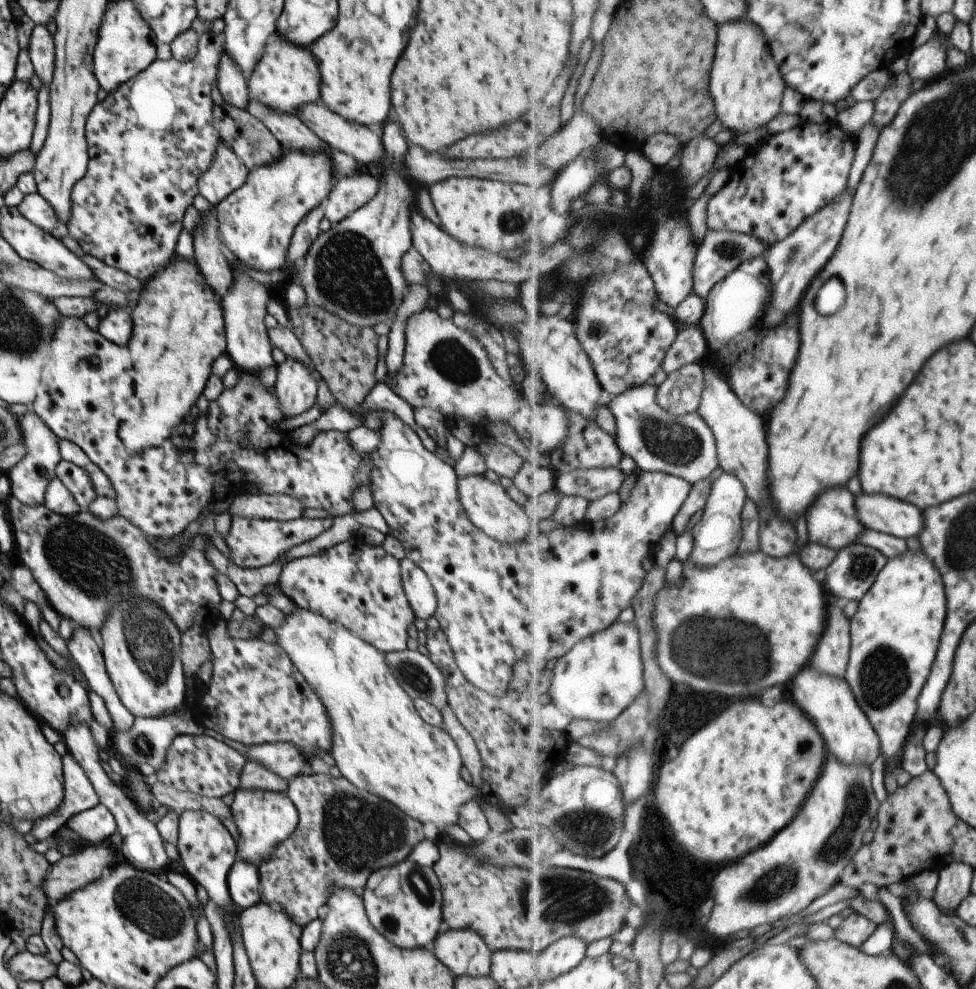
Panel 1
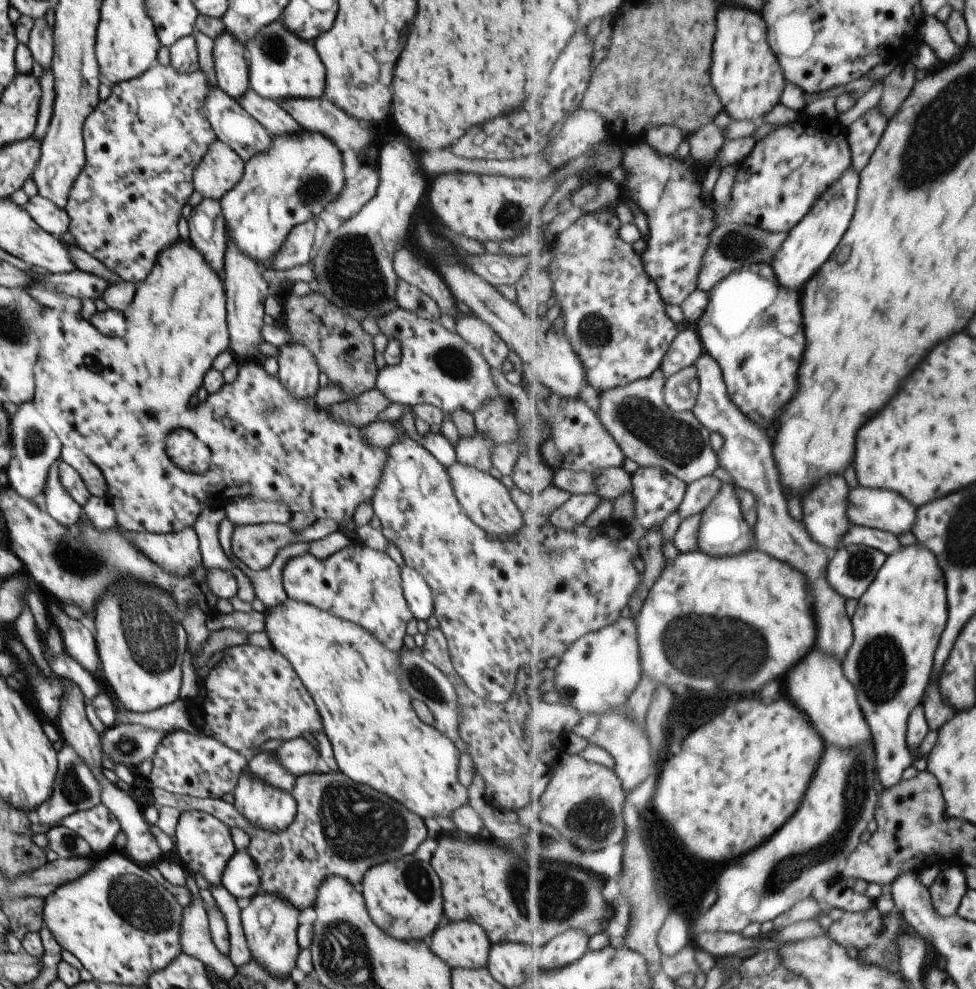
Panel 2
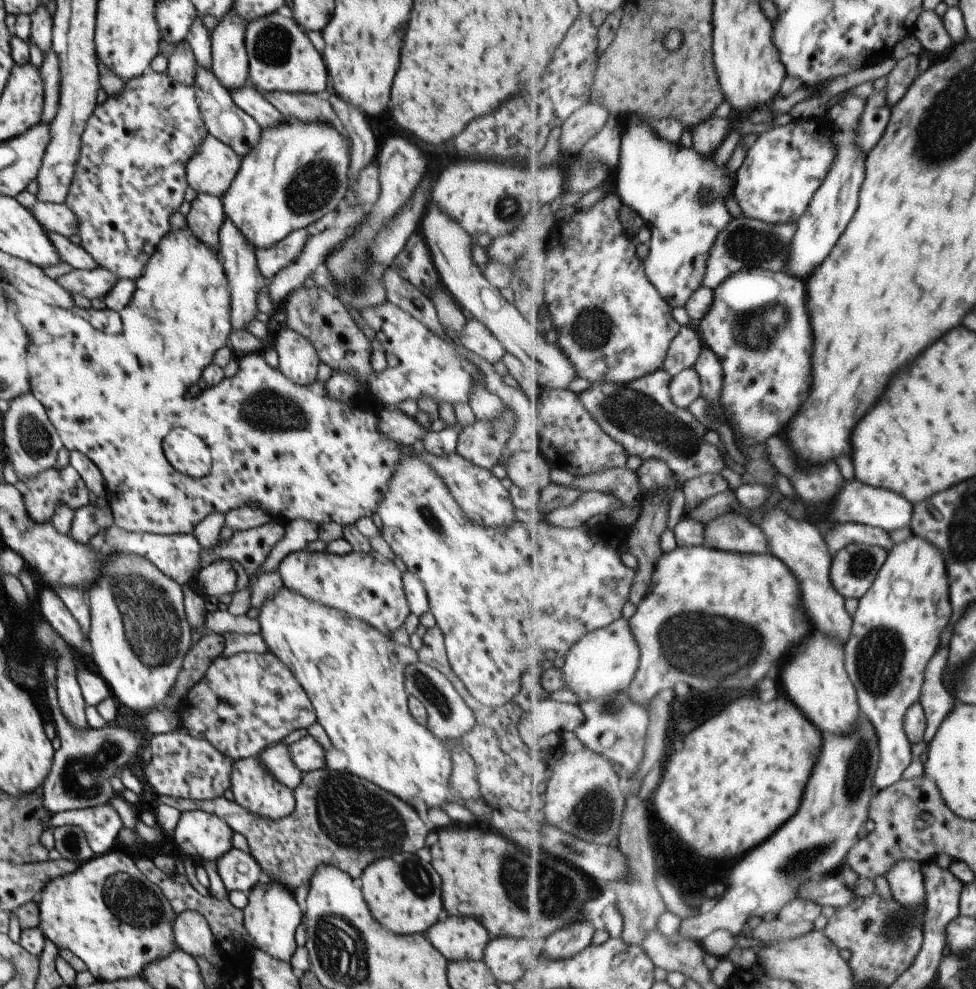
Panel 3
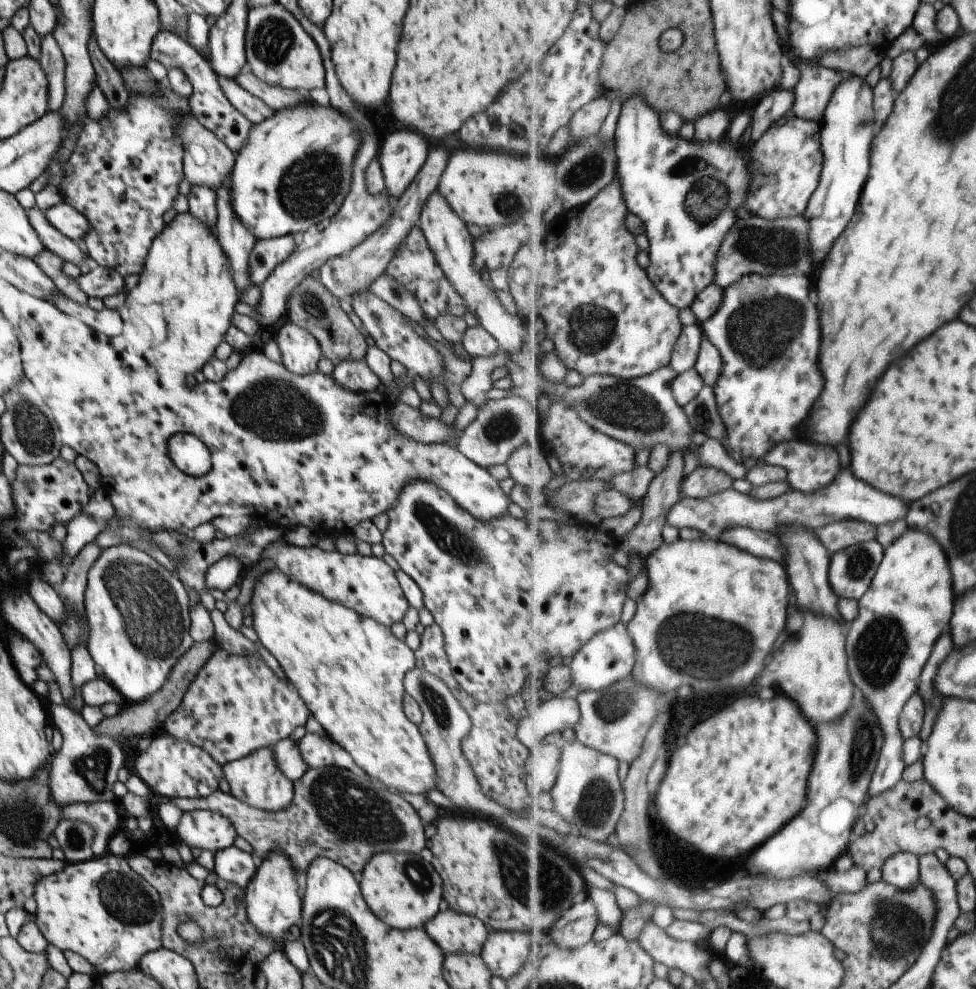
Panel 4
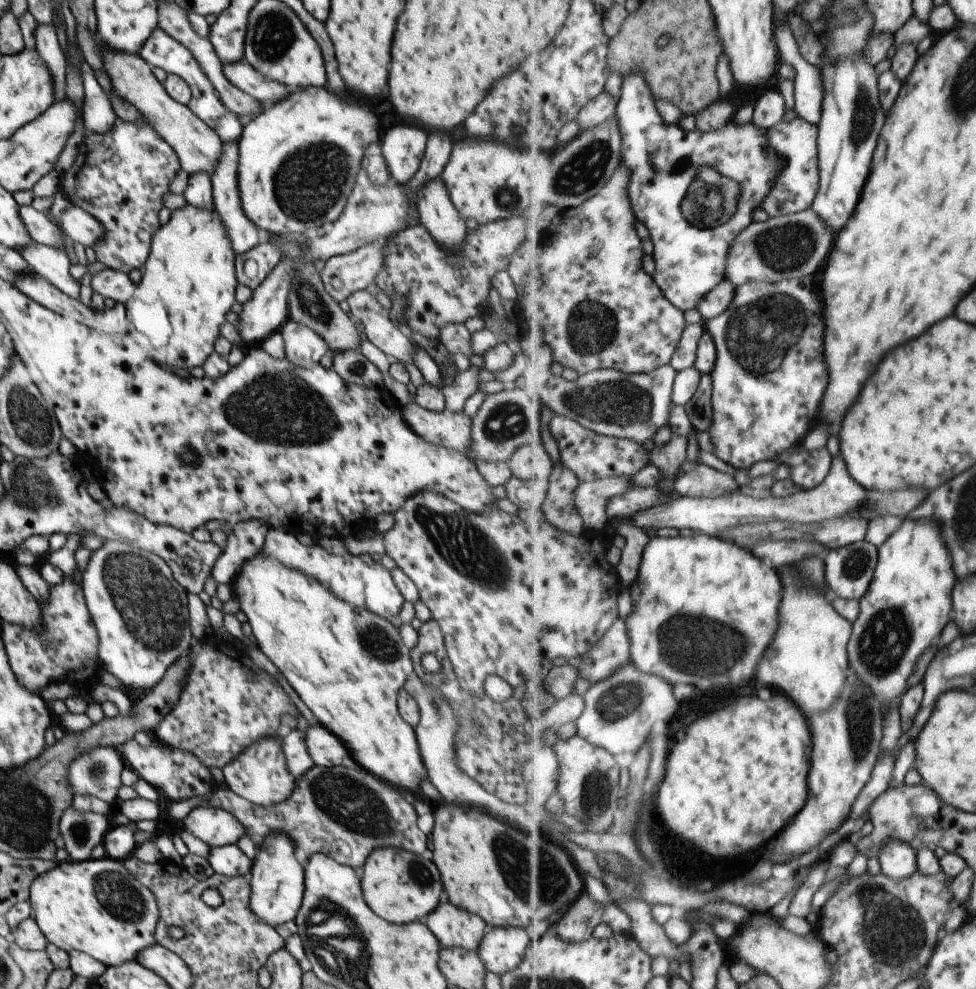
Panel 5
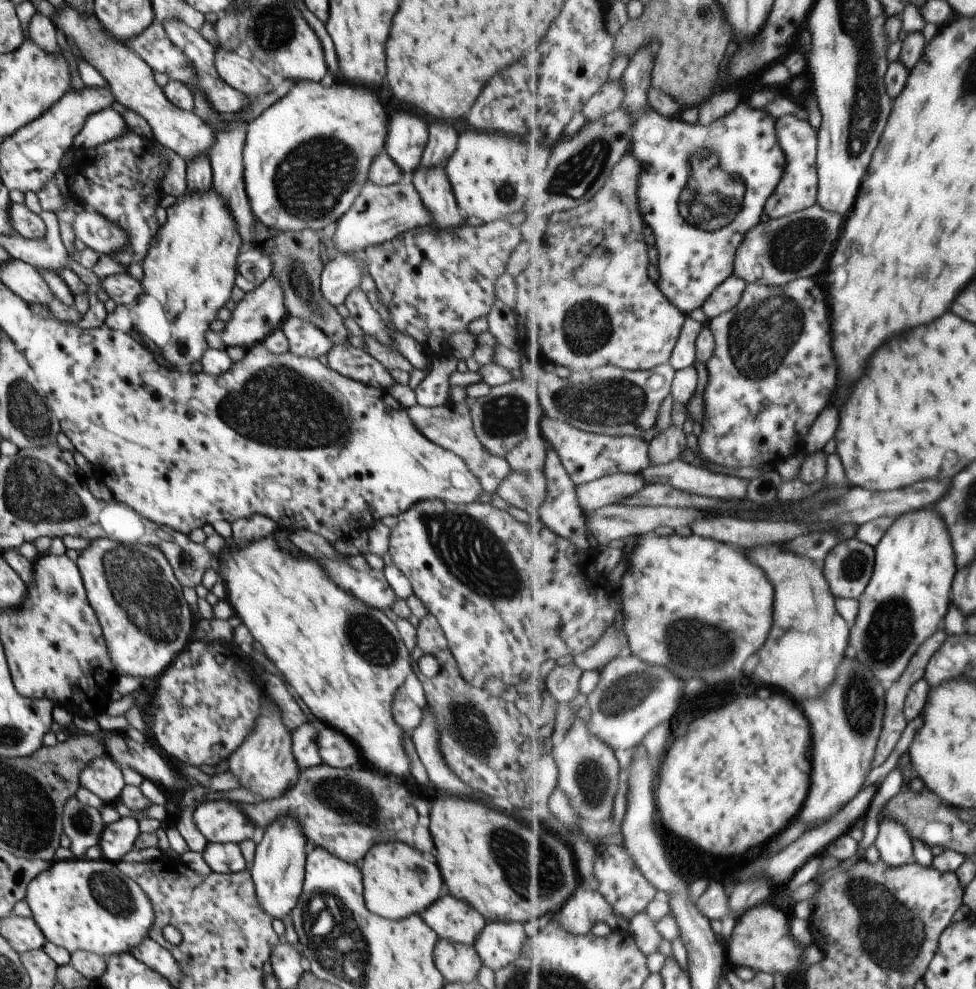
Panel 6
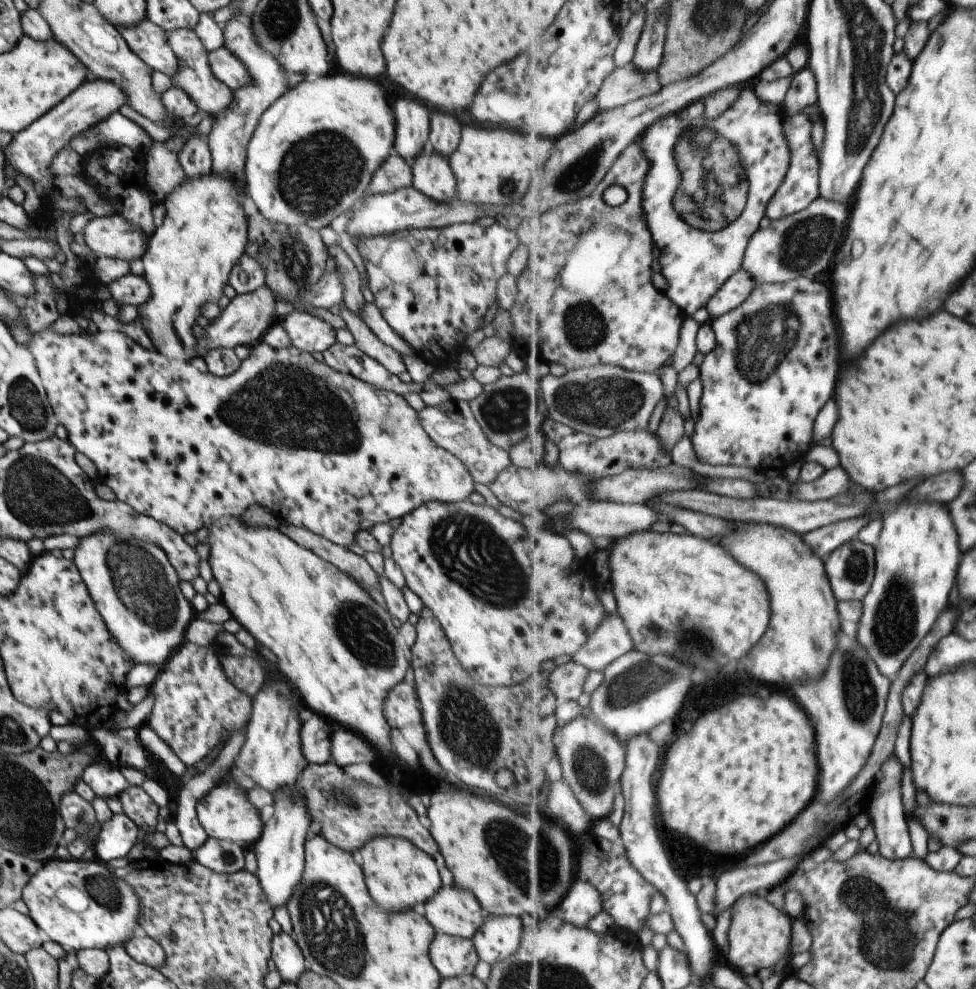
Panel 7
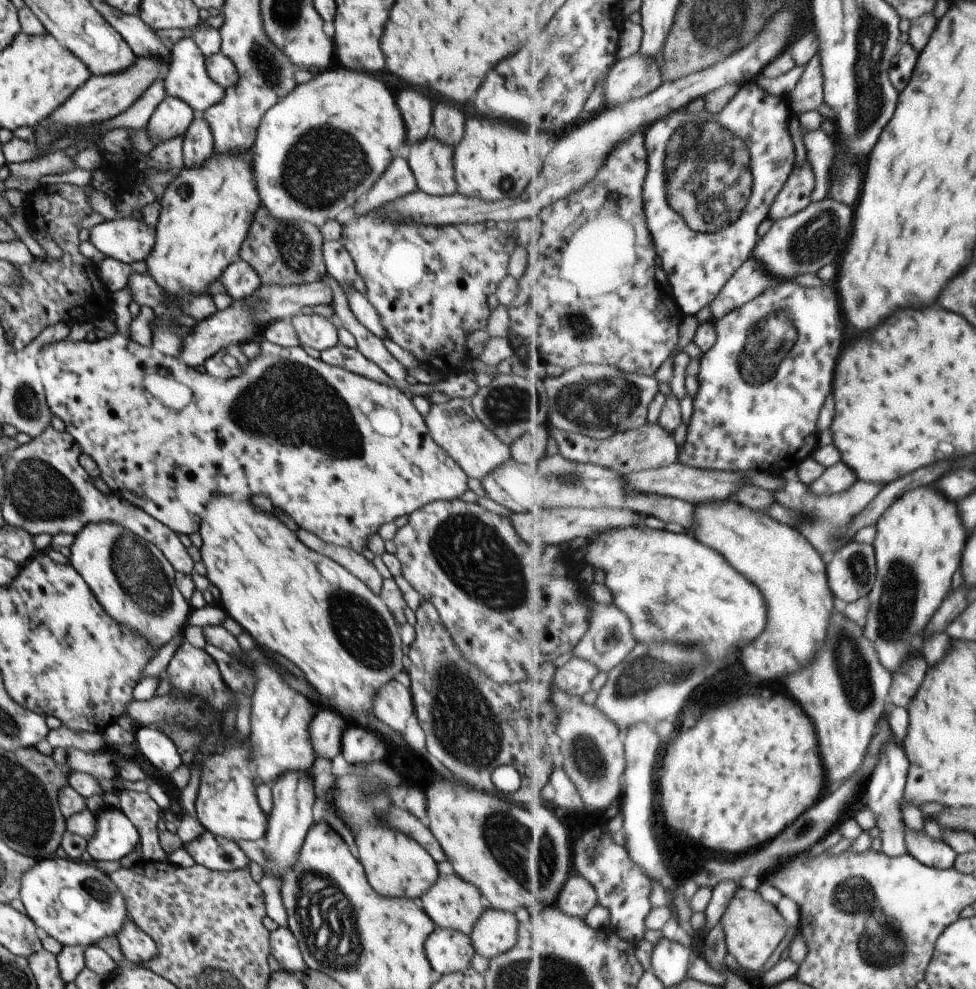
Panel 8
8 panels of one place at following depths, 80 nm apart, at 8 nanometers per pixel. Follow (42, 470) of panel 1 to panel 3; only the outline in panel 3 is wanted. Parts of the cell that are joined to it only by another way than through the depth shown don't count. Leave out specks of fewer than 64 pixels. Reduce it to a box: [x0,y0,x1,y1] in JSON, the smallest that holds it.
[1,391,62,486]

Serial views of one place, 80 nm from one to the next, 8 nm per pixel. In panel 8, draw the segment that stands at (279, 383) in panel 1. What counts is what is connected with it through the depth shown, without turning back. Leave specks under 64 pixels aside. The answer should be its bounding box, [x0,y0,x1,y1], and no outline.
[289,314,338,351]

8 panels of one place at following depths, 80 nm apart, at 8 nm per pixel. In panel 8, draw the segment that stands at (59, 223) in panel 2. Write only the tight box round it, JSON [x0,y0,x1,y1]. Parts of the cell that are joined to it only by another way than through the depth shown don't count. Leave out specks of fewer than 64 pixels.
[88,217,154,265]

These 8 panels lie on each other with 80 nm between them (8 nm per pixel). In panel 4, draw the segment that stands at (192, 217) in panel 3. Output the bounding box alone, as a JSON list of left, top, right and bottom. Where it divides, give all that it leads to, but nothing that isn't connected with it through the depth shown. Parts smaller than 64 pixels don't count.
[185,186,217,231]

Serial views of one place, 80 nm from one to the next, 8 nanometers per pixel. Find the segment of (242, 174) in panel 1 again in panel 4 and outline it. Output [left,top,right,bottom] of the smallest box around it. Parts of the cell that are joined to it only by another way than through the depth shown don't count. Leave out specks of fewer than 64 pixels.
[177,116,236,192]

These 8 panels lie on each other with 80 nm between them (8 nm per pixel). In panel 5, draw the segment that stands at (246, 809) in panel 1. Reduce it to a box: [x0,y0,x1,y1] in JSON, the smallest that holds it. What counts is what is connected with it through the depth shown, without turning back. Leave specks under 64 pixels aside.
[221,734,295,807]

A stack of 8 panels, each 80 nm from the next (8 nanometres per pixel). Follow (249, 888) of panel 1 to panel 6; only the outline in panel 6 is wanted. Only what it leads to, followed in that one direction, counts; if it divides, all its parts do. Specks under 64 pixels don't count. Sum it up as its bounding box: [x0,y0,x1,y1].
[201,843,246,874]

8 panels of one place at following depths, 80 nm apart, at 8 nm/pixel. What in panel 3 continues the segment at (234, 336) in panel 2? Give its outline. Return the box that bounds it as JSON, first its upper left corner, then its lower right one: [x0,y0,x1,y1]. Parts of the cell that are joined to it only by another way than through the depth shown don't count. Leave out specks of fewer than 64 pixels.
[216,217,266,330]

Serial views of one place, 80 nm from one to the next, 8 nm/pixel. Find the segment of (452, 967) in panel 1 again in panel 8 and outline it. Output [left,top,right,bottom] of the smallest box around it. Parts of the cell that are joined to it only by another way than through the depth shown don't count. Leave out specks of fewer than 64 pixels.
[420,874,486,936]

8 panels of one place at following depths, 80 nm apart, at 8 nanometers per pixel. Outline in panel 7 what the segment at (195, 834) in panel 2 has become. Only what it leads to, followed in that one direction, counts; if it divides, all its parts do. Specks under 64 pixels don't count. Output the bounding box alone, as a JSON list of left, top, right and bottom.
[195,781,264,846]

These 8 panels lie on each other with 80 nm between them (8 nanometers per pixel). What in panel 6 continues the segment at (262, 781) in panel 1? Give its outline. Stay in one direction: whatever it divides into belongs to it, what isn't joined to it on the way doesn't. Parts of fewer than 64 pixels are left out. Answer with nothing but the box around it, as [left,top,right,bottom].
[289,721,321,771]

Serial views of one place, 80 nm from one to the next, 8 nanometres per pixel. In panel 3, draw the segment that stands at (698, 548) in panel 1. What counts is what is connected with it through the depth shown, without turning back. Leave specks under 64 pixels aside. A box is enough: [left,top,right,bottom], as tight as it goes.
[705,513,769,554]

